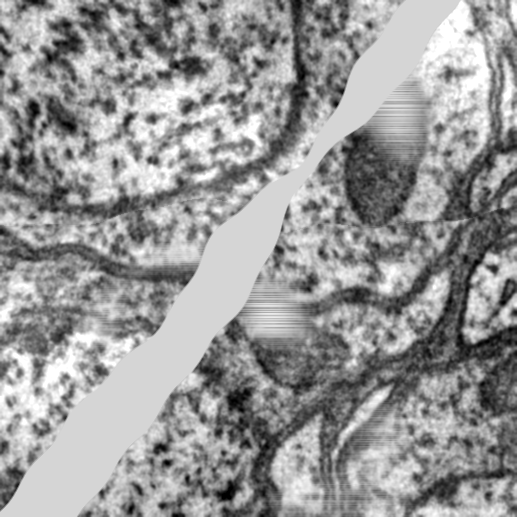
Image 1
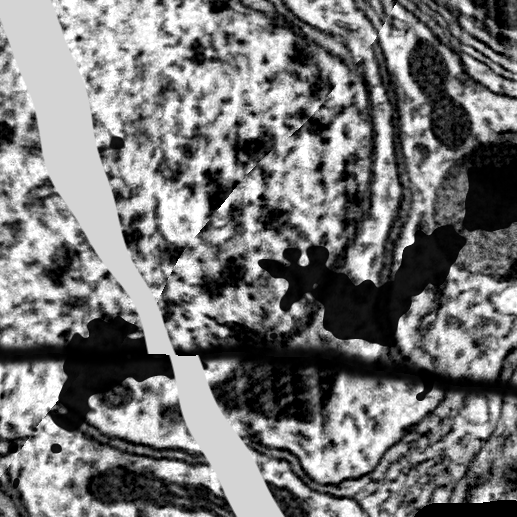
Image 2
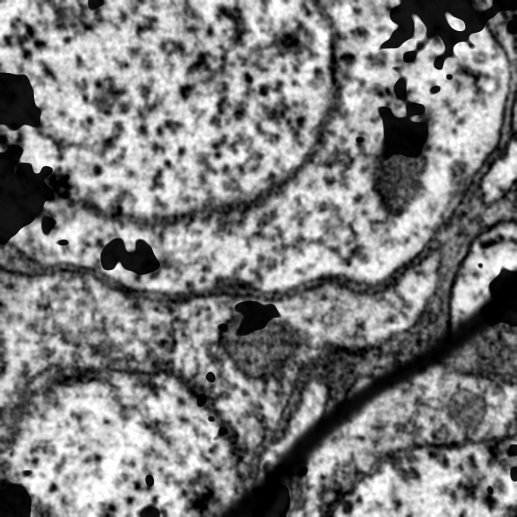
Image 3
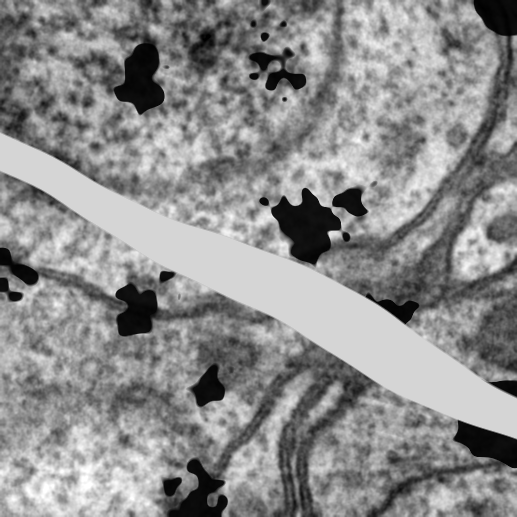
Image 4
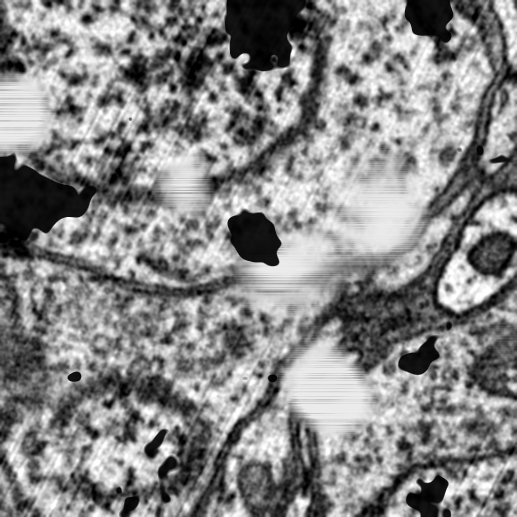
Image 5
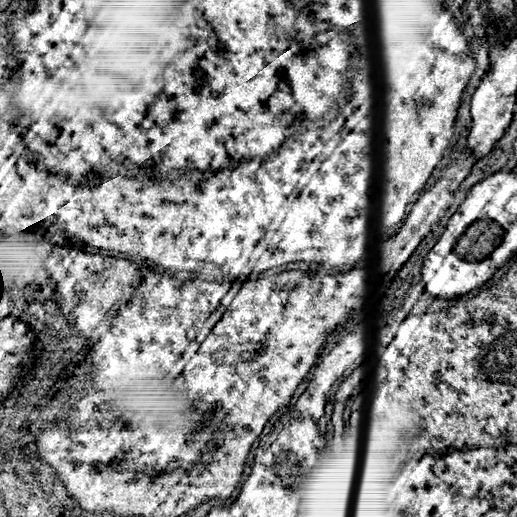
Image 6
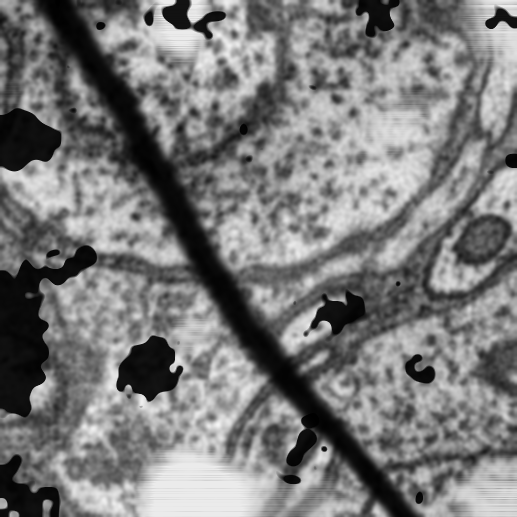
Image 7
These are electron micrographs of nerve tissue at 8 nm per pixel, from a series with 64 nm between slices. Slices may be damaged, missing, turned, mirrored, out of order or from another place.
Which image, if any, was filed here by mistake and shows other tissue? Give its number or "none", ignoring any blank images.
2

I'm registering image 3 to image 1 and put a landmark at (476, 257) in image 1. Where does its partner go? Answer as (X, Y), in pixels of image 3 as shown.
(456, 259)

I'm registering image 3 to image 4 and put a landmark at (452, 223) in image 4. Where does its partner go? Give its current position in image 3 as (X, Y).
(453, 268)

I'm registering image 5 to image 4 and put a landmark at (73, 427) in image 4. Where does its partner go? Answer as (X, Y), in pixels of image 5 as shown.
(85, 402)

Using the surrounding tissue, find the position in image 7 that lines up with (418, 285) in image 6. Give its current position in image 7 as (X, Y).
(415, 292)

